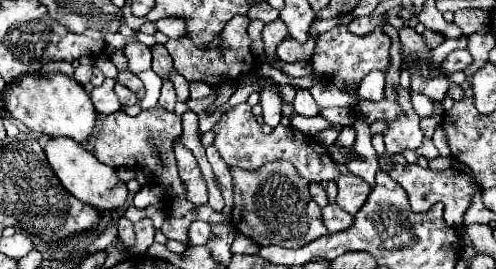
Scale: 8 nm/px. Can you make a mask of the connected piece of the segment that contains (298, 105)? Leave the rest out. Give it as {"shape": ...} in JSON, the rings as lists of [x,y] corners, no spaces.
{"shape":[[[301,86],[297,88],[297,96],[293,100],[293,106],[295,106],[295,112],[301,116],[317,116],[319,114],[319,106],[315,104],[311,92]]]}

